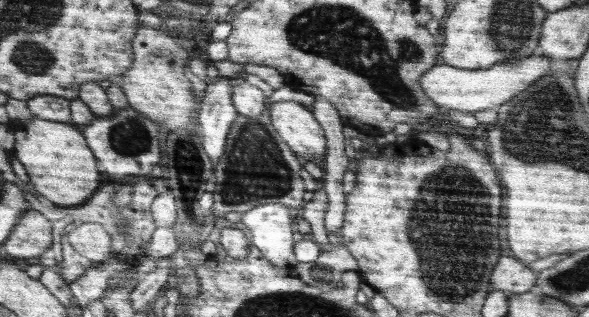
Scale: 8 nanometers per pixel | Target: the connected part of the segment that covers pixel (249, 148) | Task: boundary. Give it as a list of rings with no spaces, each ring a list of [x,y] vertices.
[[[264,110],[260,119],[236,114],[236,121],[228,133],[225,150],[214,170],[214,206],[206,211],[206,215],[212,213],[218,220],[226,217],[228,212],[246,212],[272,202],[292,208],[302,207],[306,191],[300,178],[300,170],[303,167],[303,161],[292,152],[272,127],[268,111]]]

